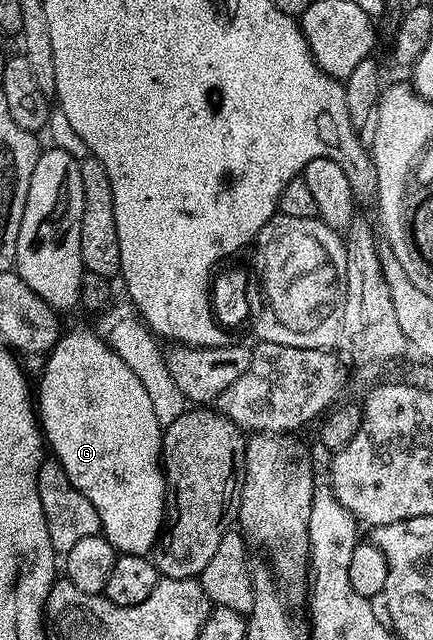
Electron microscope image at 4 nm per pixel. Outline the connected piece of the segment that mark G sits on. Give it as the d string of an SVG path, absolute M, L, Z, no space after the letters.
M74 327L70 332L59 334L58 343L45 356L46 364L42 367L42 380L36 383L36 414L44 436L44 443L47 448L50 447L58 460L58 464L68 475L68 481L96 509L96 513L102 522L101 534L114 547L115 552L124 555L144 555L149 556L153 552L154 544L158 542L158 537L162 533L162 525L166 518L166 477L162 469L162 432L163 427L156 421L156 409L152 409L152 400L149 399L144 385L140 385L140 377L124 365L124 361L117 353L110 348L109 342L102 339L94 331L89 331L86 327Z

